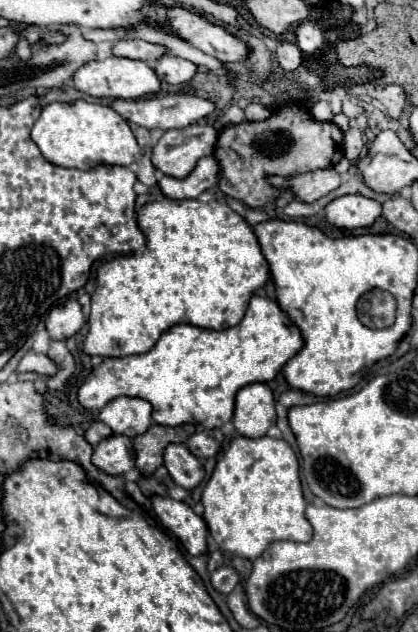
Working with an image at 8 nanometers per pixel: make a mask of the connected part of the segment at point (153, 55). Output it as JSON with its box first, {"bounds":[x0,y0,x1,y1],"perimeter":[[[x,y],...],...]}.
{"bounds":[111,39,165,65],"perimeter":[[[129,39],[129,41],[117,41],[111,49],[111,53],[115,57],[127,57],[127,59],[139,59],[145,61],[147,65],[153,65],[163,53],[165,49],[161,45],[153,45],[147,41],[139,41],[139,39]]]}

